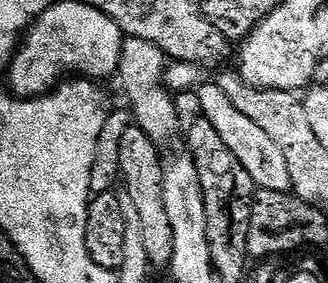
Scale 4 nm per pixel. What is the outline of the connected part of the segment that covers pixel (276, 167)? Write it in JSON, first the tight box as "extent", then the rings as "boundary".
{"extent":[197,85,292,191],"boundary":[[[200,85],[197,90],[199,106],[203,109],[204,116],[207,117],[204,119],[218,132],[223,143],[235,153],[238,163],[252,177],[254,185],[260,191],[290,191],[292,189],[291,172],[287,157],[283,149],[273,140],[273,136],[269,136],[265,128],[249,120],[245,112],[237,109],[231,100],[230,93],[224,87],[222,90],[219,86],[207,85]]]}

